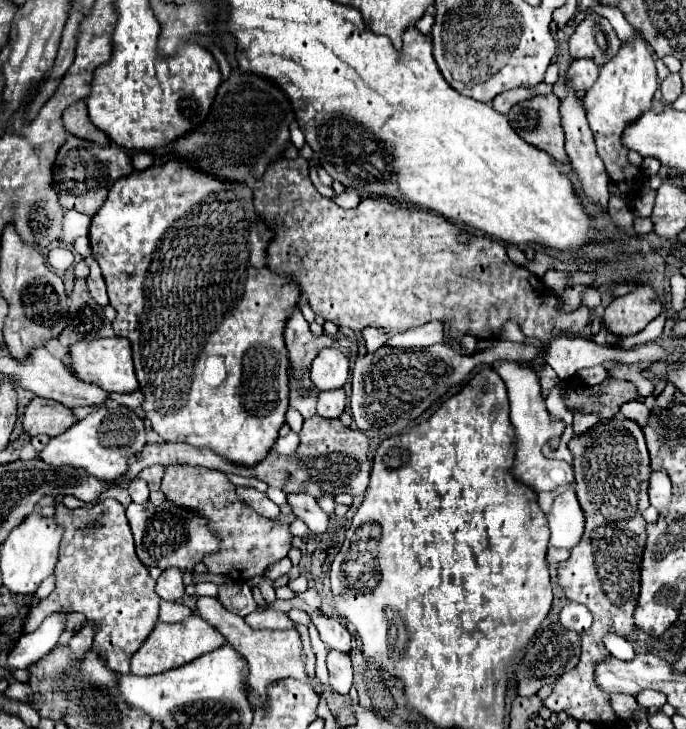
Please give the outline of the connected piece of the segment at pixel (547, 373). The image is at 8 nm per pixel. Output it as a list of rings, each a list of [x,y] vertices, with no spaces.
[[[545,364],[542,368],[539,382],[542,396],[545,399],[552,388],[559,382],[559,378],[555,371],[548,364]]]

